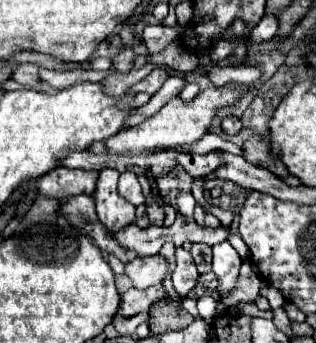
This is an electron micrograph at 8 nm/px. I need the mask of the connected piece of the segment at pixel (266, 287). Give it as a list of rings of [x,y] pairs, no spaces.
[[[262,282],[262,286],[260,286],[260,296],[264,296],[264,298],[270,302],[270,308],[280,308],[280,306],[284,306],[282,294],[280,294],[276,288],[272,288],[268,282]]]

